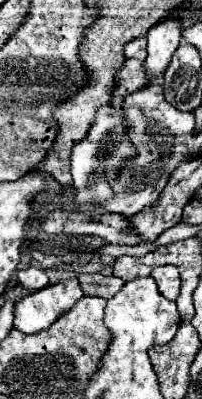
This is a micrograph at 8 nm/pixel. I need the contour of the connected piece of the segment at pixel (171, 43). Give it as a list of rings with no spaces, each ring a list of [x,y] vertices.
[[[171,16],[165,18],[161,22],[157,22],[149,32],[147,32],[147,60],[145,66],[149,70],[149,78],[157,80],[163,76],[165,68],[169,66],[171,56],[175,54],[175,50],[179,48],[179,40],[181,40],[181,18]]]

